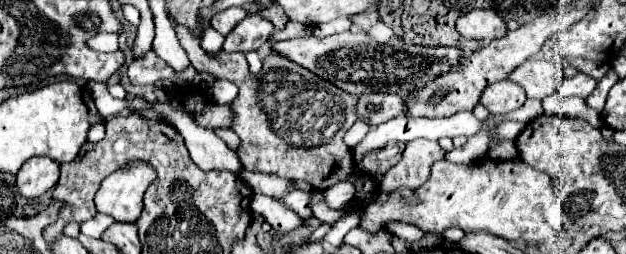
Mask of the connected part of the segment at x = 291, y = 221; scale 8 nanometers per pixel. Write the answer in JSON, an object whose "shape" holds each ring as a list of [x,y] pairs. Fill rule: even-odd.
{"shape":[[[256,194],[252,198],[252,210],[264,214],[266,222],[272,224],[272,228],[278,232],[290,232],[290,230],[296,230],[304,224],[304,218],[300,218],[294,210],[284,208],[282,202],[268,198],[264,194]]]}

